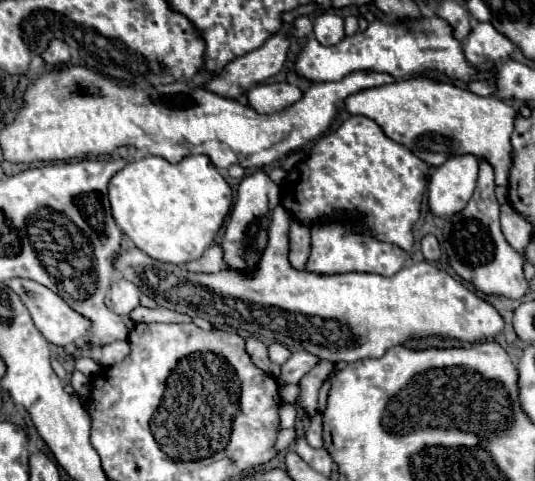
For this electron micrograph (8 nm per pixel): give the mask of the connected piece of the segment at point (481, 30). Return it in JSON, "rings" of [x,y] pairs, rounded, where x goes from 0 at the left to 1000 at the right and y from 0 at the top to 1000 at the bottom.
{"rings":[[[895,48],[865,85],[865,110],[880,135],[895,135],[903,127],[933,131],[951,123],[959,110],[959,89],[925,64],[918,48]]]}

